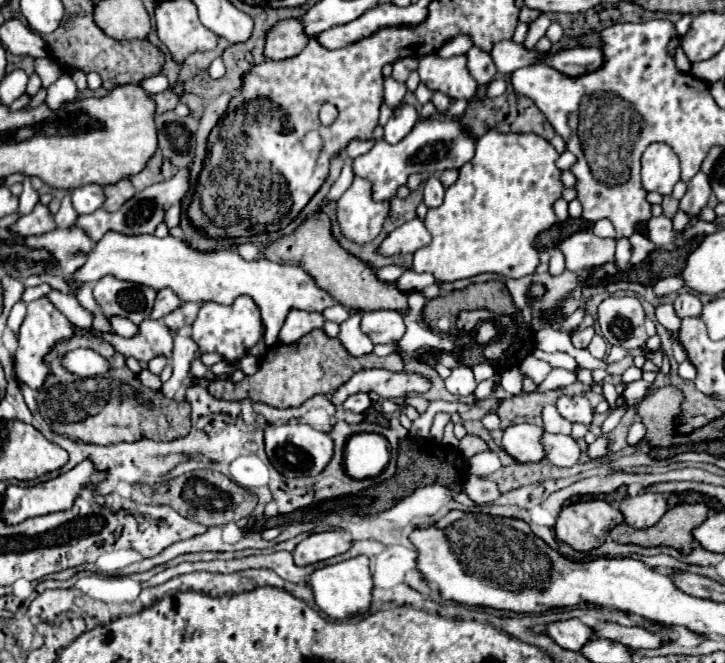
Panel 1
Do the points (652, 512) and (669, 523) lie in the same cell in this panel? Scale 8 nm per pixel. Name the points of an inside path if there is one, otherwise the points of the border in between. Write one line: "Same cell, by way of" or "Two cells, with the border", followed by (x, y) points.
Two cells, with the border (624, 522), (628, 526), (632, 526), (632, 528), (638, 528), (638, 530), (651, 528), (660, 521), (660, 518), (666, 514), (672, 505)

